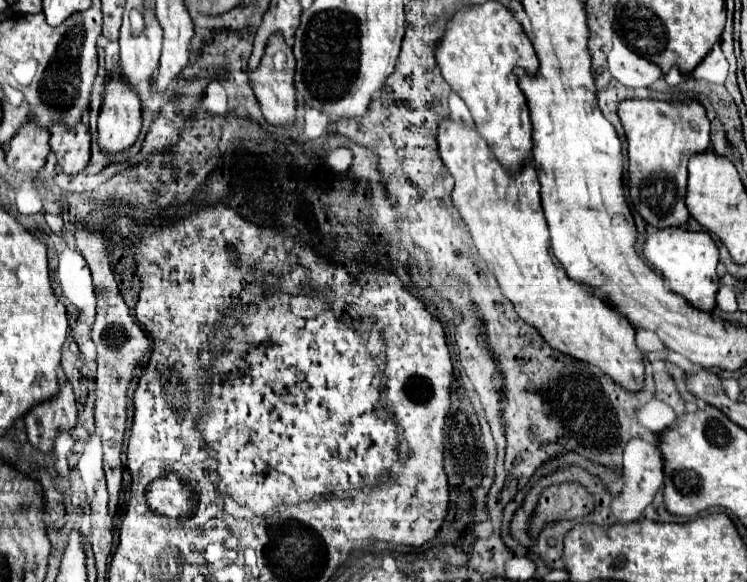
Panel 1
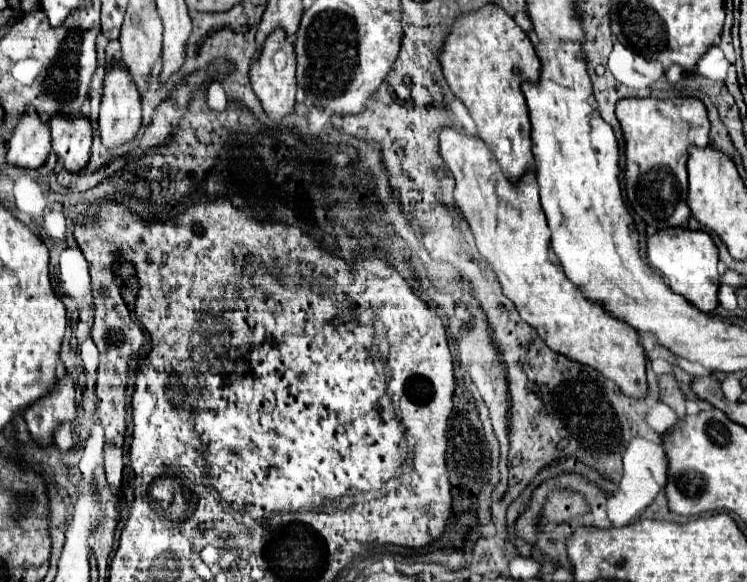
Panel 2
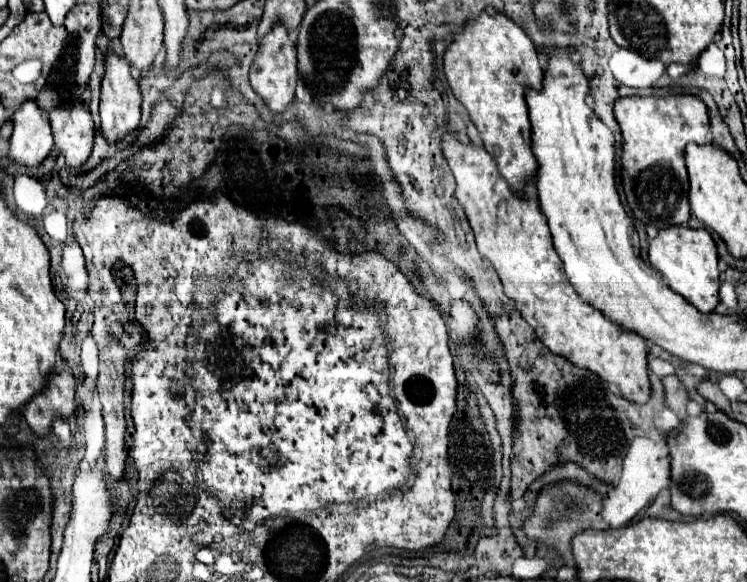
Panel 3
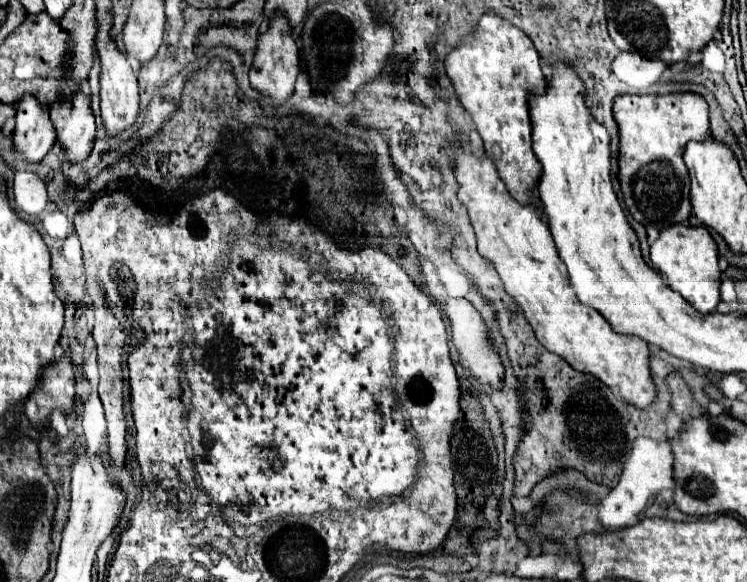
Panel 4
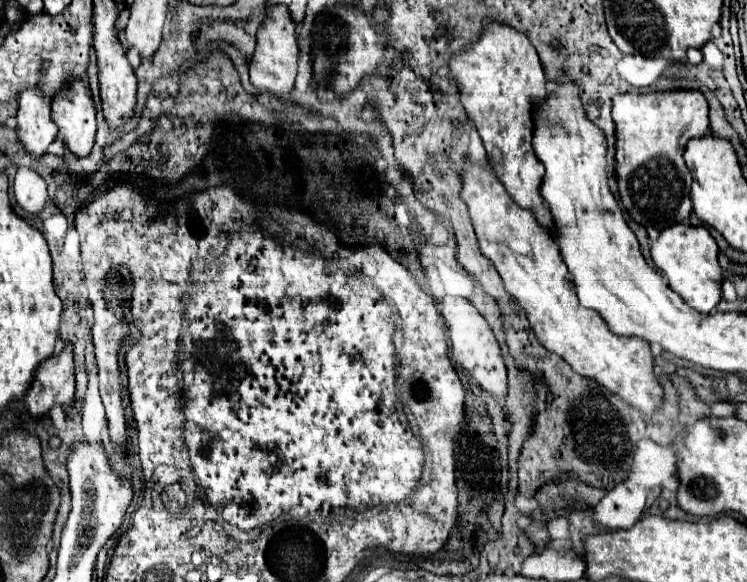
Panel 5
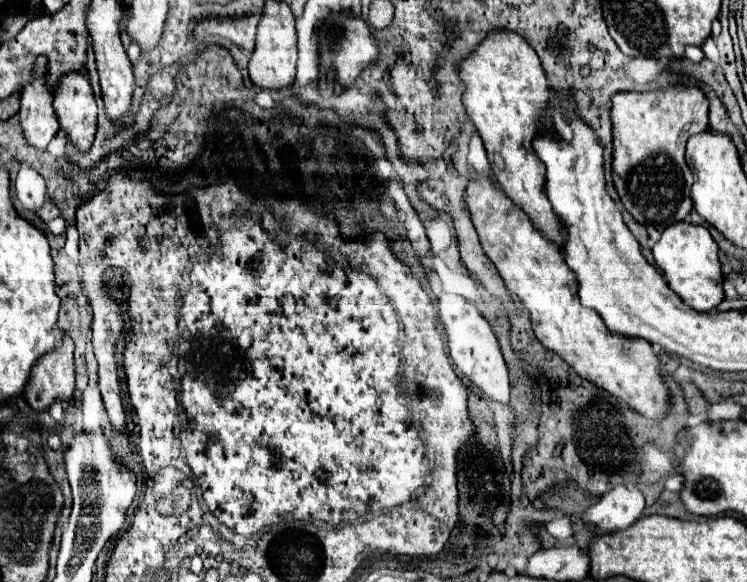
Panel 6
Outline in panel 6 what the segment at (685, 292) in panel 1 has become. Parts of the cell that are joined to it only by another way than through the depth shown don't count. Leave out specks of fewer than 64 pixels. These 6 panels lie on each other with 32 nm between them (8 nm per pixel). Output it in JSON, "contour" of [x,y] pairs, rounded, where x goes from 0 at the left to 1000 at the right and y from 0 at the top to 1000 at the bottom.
{"contour":[[[908,381],[894,388],[884,412],[873,423],[878,457],[886,464],[894,491],[929,533],[953,536],[967,515],[967,464],[961,447],[961,419],[942,388]]]}

